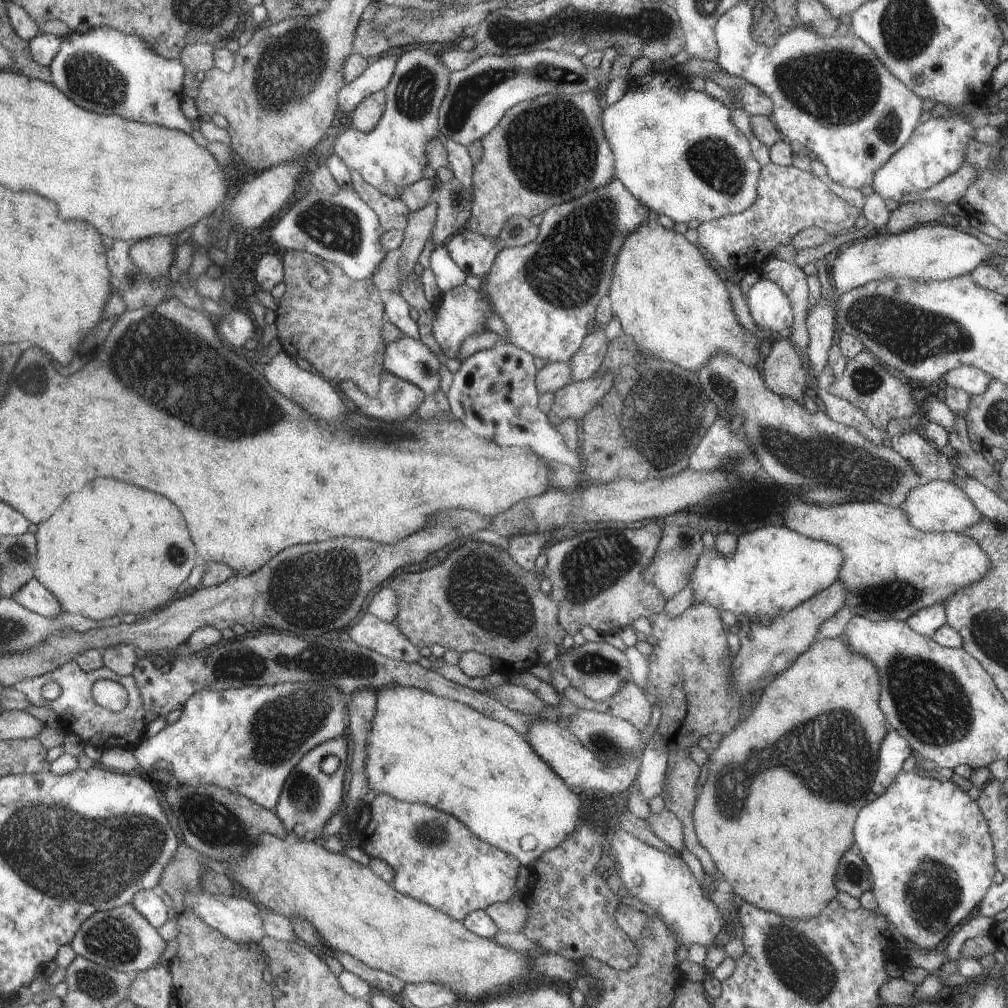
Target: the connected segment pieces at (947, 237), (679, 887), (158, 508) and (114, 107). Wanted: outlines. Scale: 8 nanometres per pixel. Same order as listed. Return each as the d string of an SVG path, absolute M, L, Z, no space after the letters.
M944 222L918 225L898 234L878 231L875 236L858 236L850 247L837 254L830 263L830 274L837 295L844 295L870 281L886 280L889 277L943 281L971 273L980 263L988 262L991 256L995 256L990 249L977 237L960 232Z
M614 830L609 841L616 853L615 869L618 869L612 872L619 876L629 894L662 915L662 920L675 930L674 936L678 942L682 942L687 948L694 943L702 944L707 950L706 961L702 965L709 975L712 974L728 957L724 946L716 944L716 936L722 930L722 916L718 918L718 908L708 898L704 898L704 892L700 884L696 884L690 868L680 858L673 854L656 852L654 847L629 832Z
M112 478L92 480L82 492L70 496L50 520L40 524L40 536L37 529L36 540L34 577L58 599L62 611L92 620L122 617L124 614L134 614L139 618L142 600L144 612L160 609L174 598L180 584L190 576L190 570L200 562L186 520L168 498Z
M96 28L94 32L83 32L82 34L71 33L68 37L62 37L60 50L49 64L52 70L53 82L70 96L76 104L82 104L82 108L90 108L90 112L98 114L118 114L126 116L126 120L147 125L158 125L167 129L176 129L190 134L192 124L186 120L186 116L180 110L182 104L182 88L184 88L184 72L187 68L180 59L167 59L157 53L140 36L126 36L122 32L112 28Z

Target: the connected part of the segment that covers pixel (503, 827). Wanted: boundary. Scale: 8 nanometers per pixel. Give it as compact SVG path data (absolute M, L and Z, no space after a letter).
M398 685L397 687L379 689L376 693L377 707L371 722L371 729L365 738L367 757L364 765L364 774L367 778L369 790L375 792L376 795L387 794L399 801L420 803L445 813L450 812L450 816L452 814L458 816L458 820L461 820L471 829L479 839L502 849L513 857L517 857L525 867L536 862L544 852L556 848L580 827L578 825L578 820L580 820L580 800L578 800L578 796L568 788L567 782L562 777L559 777L555 770L538 756L538 753L531 747L524 734L519 733L511 725L487 717L485 714L478 712L477 709L470 708L467 704L445 699L416 687Z

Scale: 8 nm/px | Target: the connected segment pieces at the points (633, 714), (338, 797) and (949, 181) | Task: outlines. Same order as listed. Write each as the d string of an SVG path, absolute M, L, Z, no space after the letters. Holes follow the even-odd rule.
M628 682L604 704L608 713L630 721L636 728L647 725L651 714L650 698L633 682Z
M342 737L330 739L325 743L314 747L298 763L298 768L294 767L294 776L290 776L290 784L286 784L286 792L282 793L282 804L277 804L273 811L282 820L288 834L293 838L293 830L296 824L302 824L306 829L303 840L314 841L314 838L320 838L326 822L340 810L344 808L344 776L346 776L346 766L342 766L346 760L346 742L342 742ZM328 756L338 756L340 765L332 774L326 774L320 768L320 762Z
M964 163L954 174L947 176L940 183L926 189L924 192L904 195L900 201L886 199L885 203L890 211L910 201L938 201L945 205L951 202L959 203L976 178L977 170L975 166L972 163Z

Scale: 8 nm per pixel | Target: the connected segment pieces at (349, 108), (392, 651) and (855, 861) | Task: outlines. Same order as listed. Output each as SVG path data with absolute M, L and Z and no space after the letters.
M379 56L371 59L368 68L356 80L342 88L339 114L341 116L351 114L367 96L384 90L392 80L397 60L397 56Z
M366 613L346 630L352 641L382 656L407 663L418 663L421 658L416 648L392 622Z
M856 847L851 848L837 868L836 887L854 898L859 899L862 894L872 888L870 869Z

